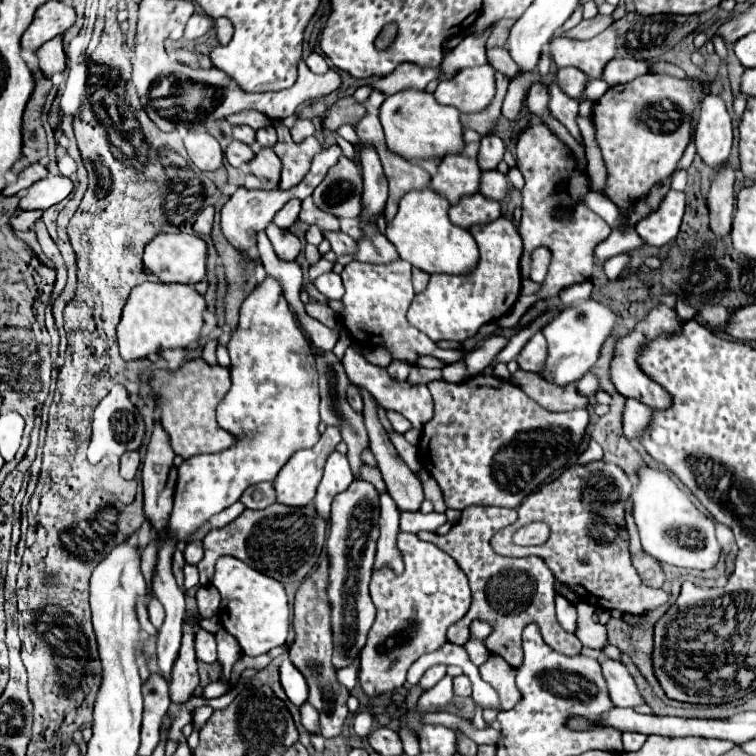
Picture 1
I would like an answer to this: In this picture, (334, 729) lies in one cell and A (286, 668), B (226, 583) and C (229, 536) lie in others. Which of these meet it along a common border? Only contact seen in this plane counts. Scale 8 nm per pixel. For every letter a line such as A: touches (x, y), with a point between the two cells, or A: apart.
A: touches (301, 674)
B: touches (290, 622)
C: touches (310, 572)

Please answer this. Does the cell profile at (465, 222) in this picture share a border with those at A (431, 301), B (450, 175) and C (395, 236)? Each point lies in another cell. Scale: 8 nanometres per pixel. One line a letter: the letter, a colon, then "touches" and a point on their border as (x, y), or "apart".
A: touches (486, 222)
B: touches (464, 196)
C: touches (453, 223)

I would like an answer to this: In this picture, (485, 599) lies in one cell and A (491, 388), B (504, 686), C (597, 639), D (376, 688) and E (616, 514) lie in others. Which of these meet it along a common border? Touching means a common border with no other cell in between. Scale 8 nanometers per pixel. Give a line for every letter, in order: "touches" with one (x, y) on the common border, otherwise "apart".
A: touches (489, 504)
B: touches (504, 659)
C: touches (579, 639)
D: touches (459, 568)
E: touches (520, 557)

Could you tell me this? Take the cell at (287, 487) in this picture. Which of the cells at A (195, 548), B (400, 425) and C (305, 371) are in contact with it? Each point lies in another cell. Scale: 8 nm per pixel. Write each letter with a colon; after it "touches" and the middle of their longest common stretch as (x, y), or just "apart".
A: apart
B: apart
C: touches (292, 454)

